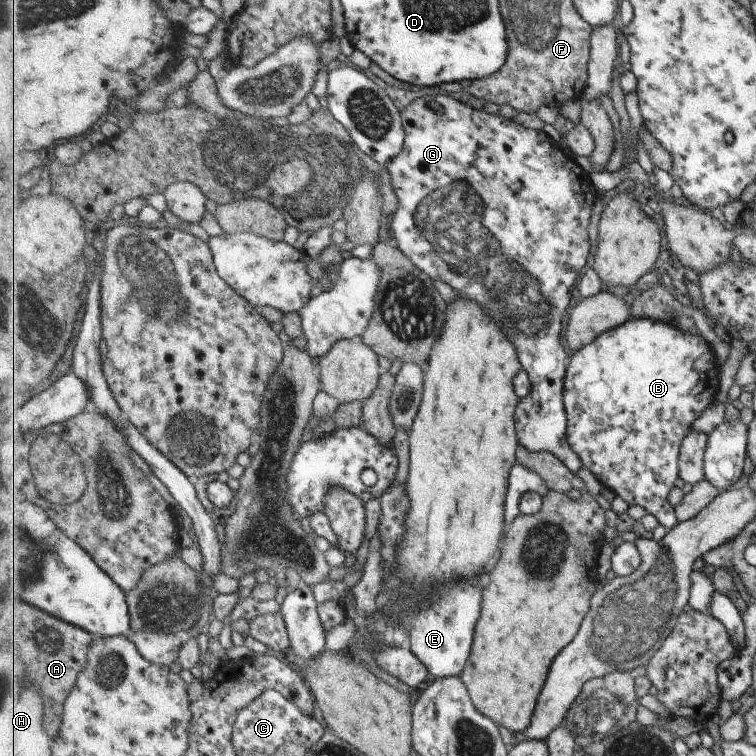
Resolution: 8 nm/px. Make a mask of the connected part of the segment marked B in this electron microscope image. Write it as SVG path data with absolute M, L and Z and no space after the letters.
M633 316L625 324L616 326L614 329L601 334L599 338L596 338L585 348L573 352L571 364L567 369L566 393L564 397L566 398L566 413L570 424L568 426L568 441L570 445L605 488L613 492L615 496L619 496L629 506L642 506L647 514L655 515L655 518L659 519L660 524L669 530L678 523L675 508L669 504L669 492L675 488L675 482L680 477L682 442L689 433L693 432L695 421L703 416L703 413L711 403L717 400L721 374L719 368L717 356L713 354L711 345L698 331L697 333L684 331L673 321Z

